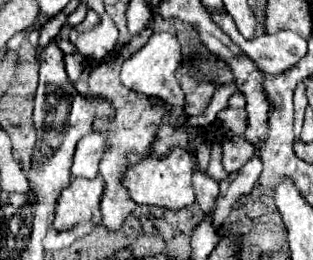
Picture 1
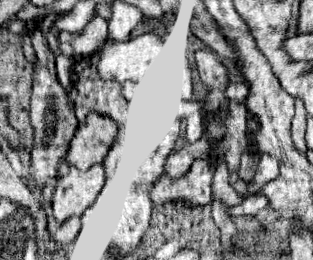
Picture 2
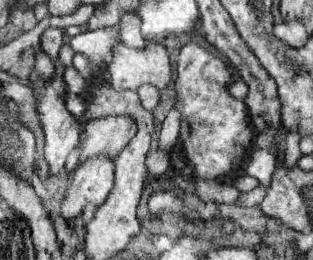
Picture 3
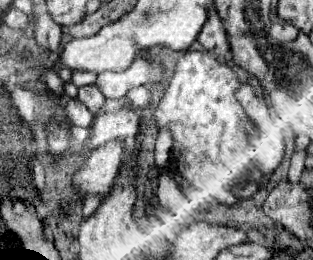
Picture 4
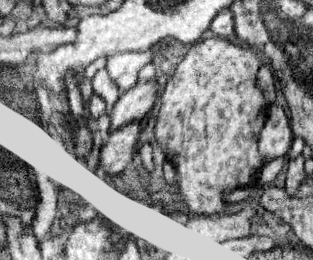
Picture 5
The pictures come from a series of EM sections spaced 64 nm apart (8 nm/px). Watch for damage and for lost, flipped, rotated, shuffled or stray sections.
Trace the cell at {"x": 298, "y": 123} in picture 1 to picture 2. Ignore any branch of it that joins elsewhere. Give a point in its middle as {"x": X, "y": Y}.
{"x": 299, "y": 128}

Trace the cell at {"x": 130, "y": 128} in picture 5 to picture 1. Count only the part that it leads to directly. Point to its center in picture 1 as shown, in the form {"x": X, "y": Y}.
{"x": 79, "y": 201}

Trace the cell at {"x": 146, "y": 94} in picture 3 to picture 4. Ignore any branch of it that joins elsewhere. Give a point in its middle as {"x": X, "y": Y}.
{"x": 140, "y": 96}

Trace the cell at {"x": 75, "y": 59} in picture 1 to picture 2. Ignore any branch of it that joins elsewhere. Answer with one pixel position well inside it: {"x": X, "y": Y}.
{"x": 65, "y": 66}

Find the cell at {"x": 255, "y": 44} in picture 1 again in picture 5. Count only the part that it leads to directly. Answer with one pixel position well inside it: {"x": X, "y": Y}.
{"x": 291, "y": 8}

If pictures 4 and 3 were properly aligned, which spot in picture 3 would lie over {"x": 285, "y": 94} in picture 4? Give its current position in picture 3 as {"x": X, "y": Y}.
{"x": 291, "y": 91}

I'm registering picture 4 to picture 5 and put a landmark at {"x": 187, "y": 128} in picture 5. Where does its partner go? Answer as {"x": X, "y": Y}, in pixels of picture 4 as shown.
{"x": 180, "y": 146}

